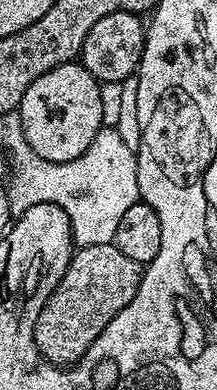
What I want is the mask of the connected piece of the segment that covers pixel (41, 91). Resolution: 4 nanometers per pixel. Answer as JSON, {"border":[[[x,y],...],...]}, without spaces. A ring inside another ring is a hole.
{"border":[[[79,61],[63,63],[50,69],[50,73],[42,73],[42,77],[26,89],[18,108],[24,139],[30,149],[34,149],[38,157],[55,163],[82,157],[106,123],[104,95],[100,91],[103,91],[101,83]]]}

